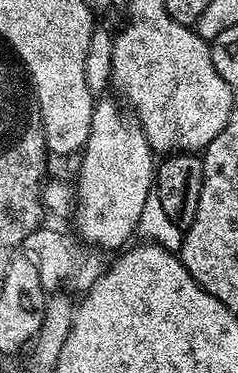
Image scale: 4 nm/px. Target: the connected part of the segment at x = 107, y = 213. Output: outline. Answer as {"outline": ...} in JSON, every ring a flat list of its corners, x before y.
{"outline":[[106,99,95,102,88,142,78,157,80,174,74,184,76,229,85,246,101,245,104,249,119,250,133,240,142,207,154,191,157,162,152,161,154,152,141,130,135,124,124,122,114,102,102,100]]}

